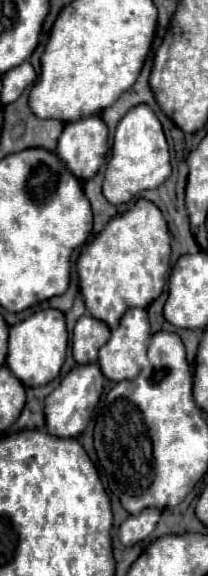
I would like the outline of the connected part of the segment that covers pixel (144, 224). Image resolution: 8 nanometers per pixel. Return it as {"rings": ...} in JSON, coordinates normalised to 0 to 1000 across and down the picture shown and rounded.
{"rings":[[[673,344],[635,365],[548,375],[510,396],[404,427],[365,465],[423,542],[538,573],[567,569],[606,535],[721,531],[779,510],[817,472],[817,403],[760,358]]]}

